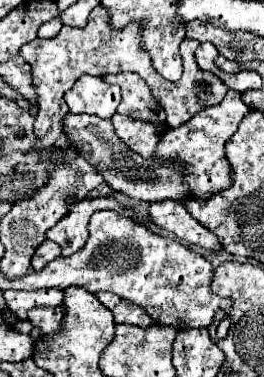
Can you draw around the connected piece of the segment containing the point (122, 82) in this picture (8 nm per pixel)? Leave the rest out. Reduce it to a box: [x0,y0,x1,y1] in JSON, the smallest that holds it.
[104,73,166,131]

